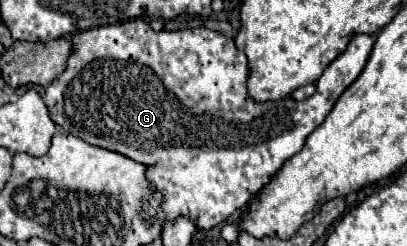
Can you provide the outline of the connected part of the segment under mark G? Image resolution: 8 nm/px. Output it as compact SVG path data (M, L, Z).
M133 18L133 20L127 20L127 22L121 22L121 24L111 24L111 26L95 26L95 28L89 28L89 30L83 30L83 32L77 32L73 36L73 54L69 56L69 64L65 68L63 74L59 74L45 90L45 104L49 106L49 114L53 118L55 124L59 124L65 132L73 134L73 136L79 136L83 138L85 142L89 144L95 144L95 146L105 146L109 150L117 150L119 154L125 154L127 158L133 158L137 162L145 162L149 168L147 168L147 178L149 182L161 190L163 194L163 210L167 214L167 220L173 220L173 218L179 218L179 216L187 216L187 218L193 218L197 222L199 228L203 230L209 230L221 222L225 222L227 218L231 218L237 210L243 210L249 200L273 178L273 174L283 166L285 160L289 160L293 154L297 154L303 144L305 144L305 138L325 120L325 116L331 112L333 104L337 102L337 98L343 94L343 90L361 74L361 70L365 68L367 60L369 60L369 54L371 54L371 48L373 48L373 42L375 38L371 34L355 34L347 46L347 50L343 54L339 54L327 68L325 72L321 74L321 78L317 80L317 92L307 98L307 100L293 100L293 98L283 98L279 102L253 102L249 96L247 96L247 76L249 76L249 66L247 66L247 58L241 50L237 50L233 46L233 40L219 34L219 32L213 32L209 28L193 28L193 30L177 30L177 32L167 32L167 30L161 30L161 32L155 32L149 28L149 24L143 20L143 18Z

